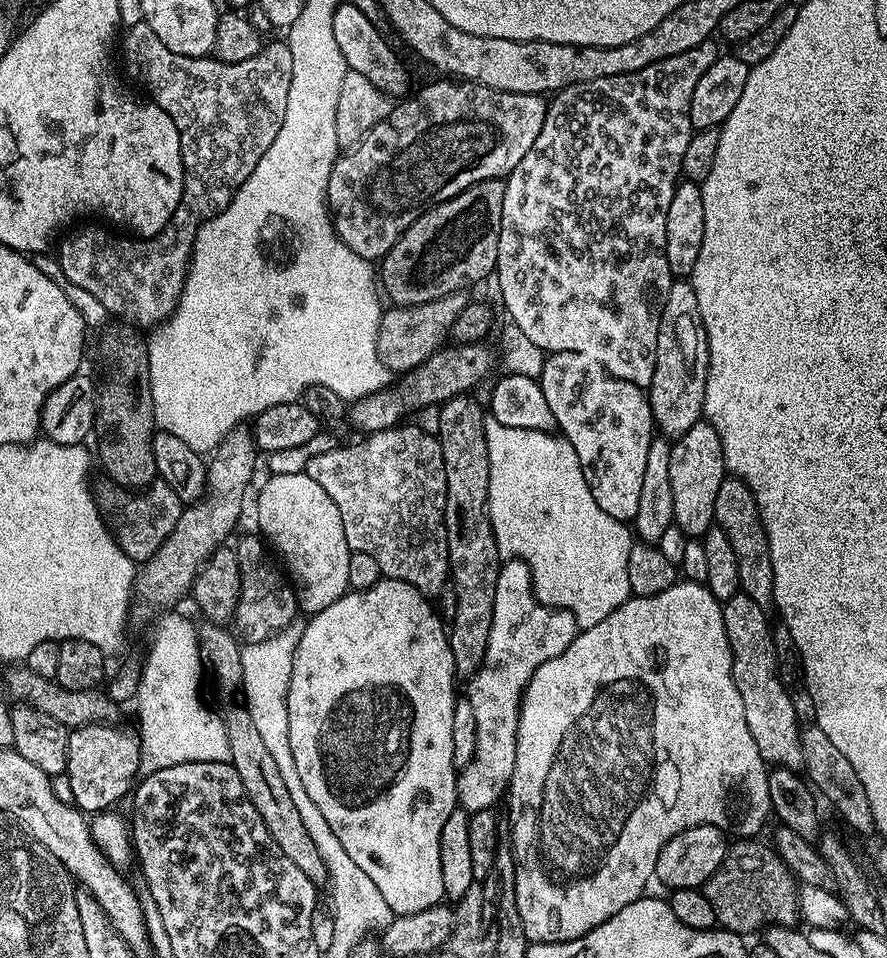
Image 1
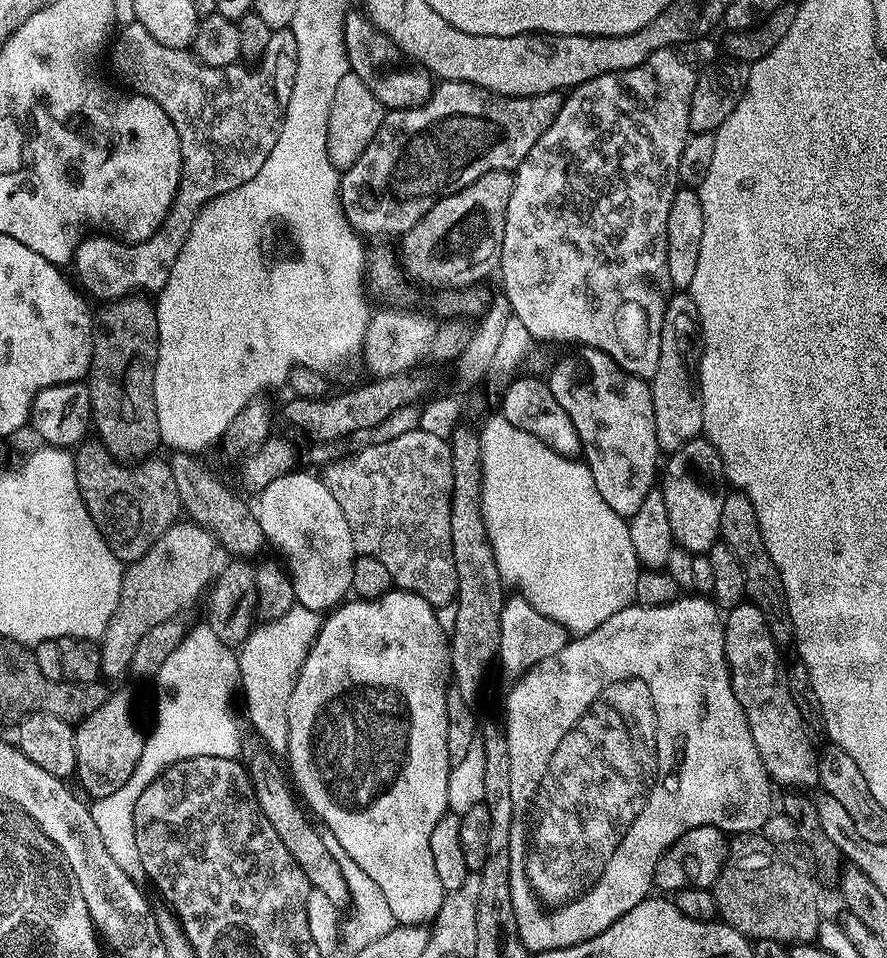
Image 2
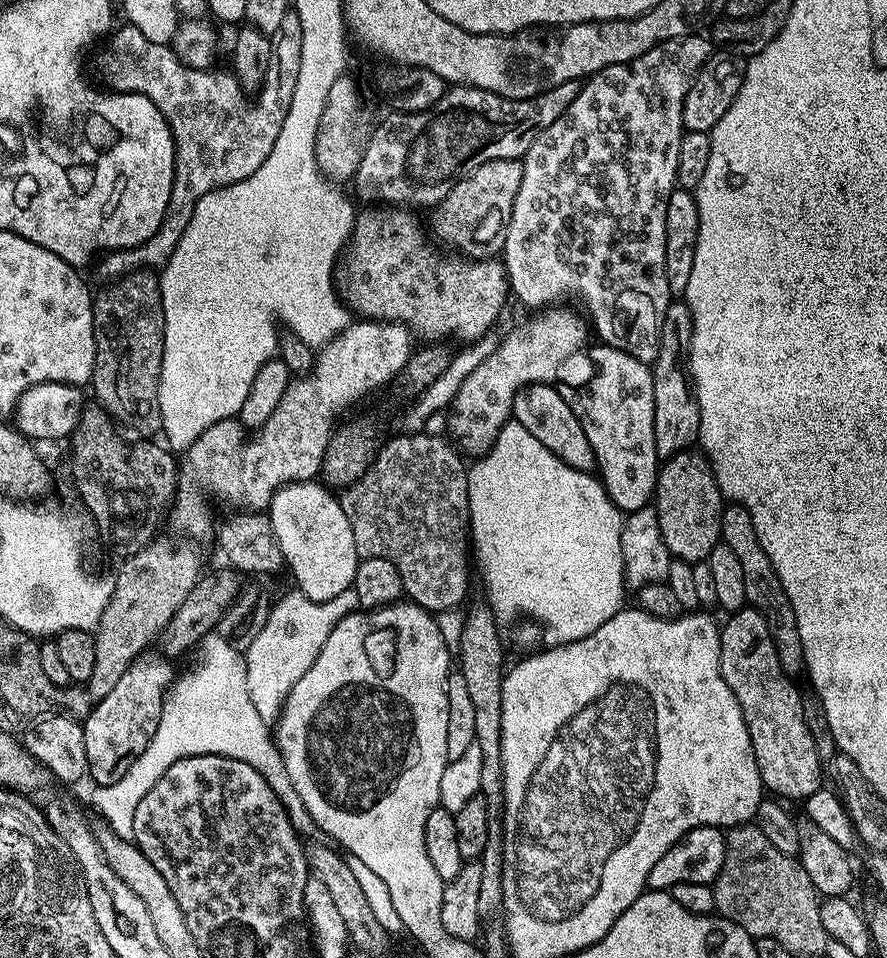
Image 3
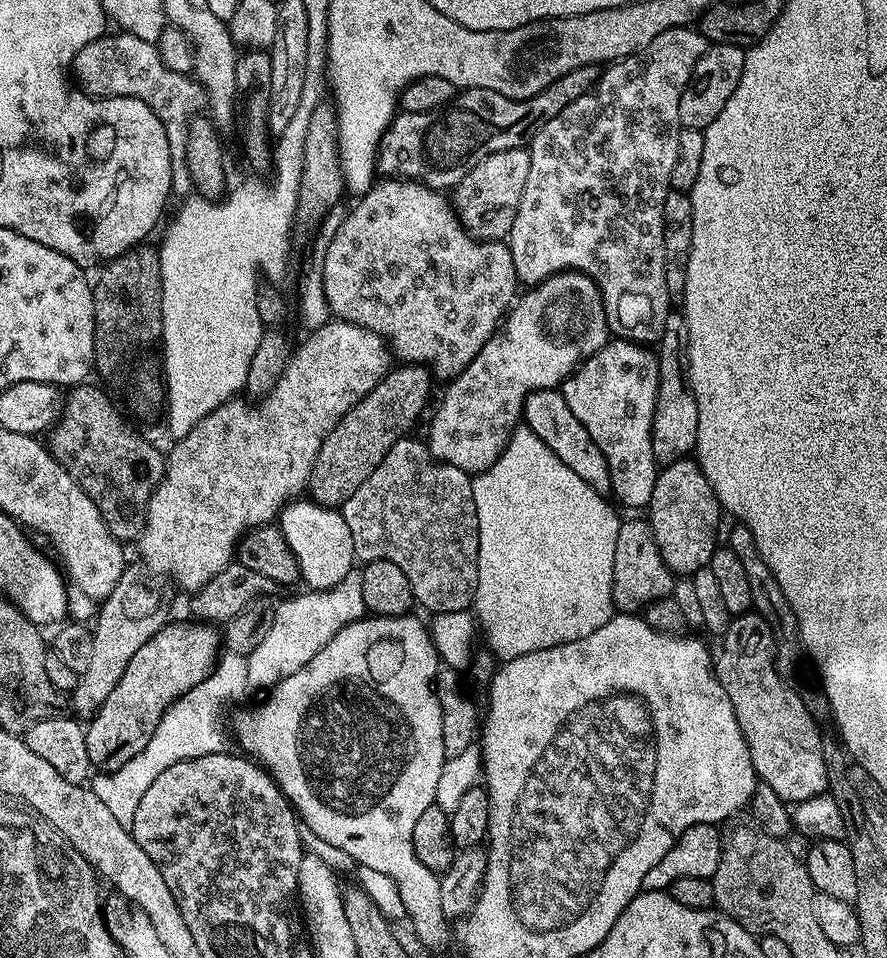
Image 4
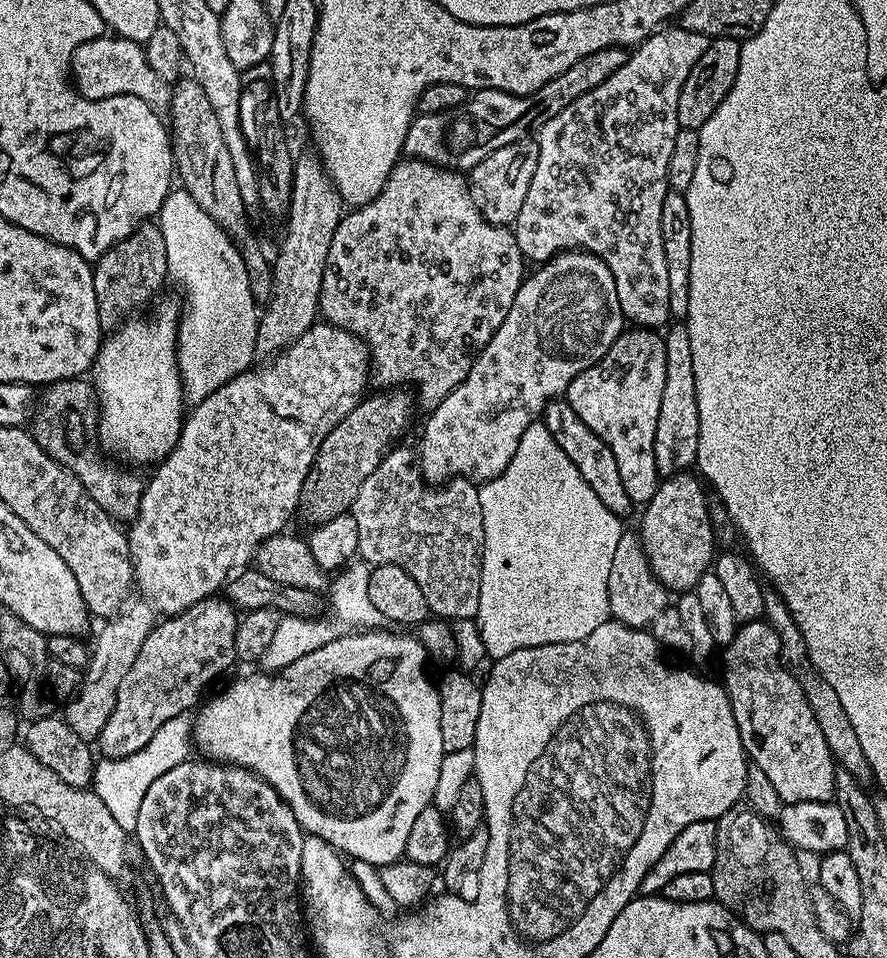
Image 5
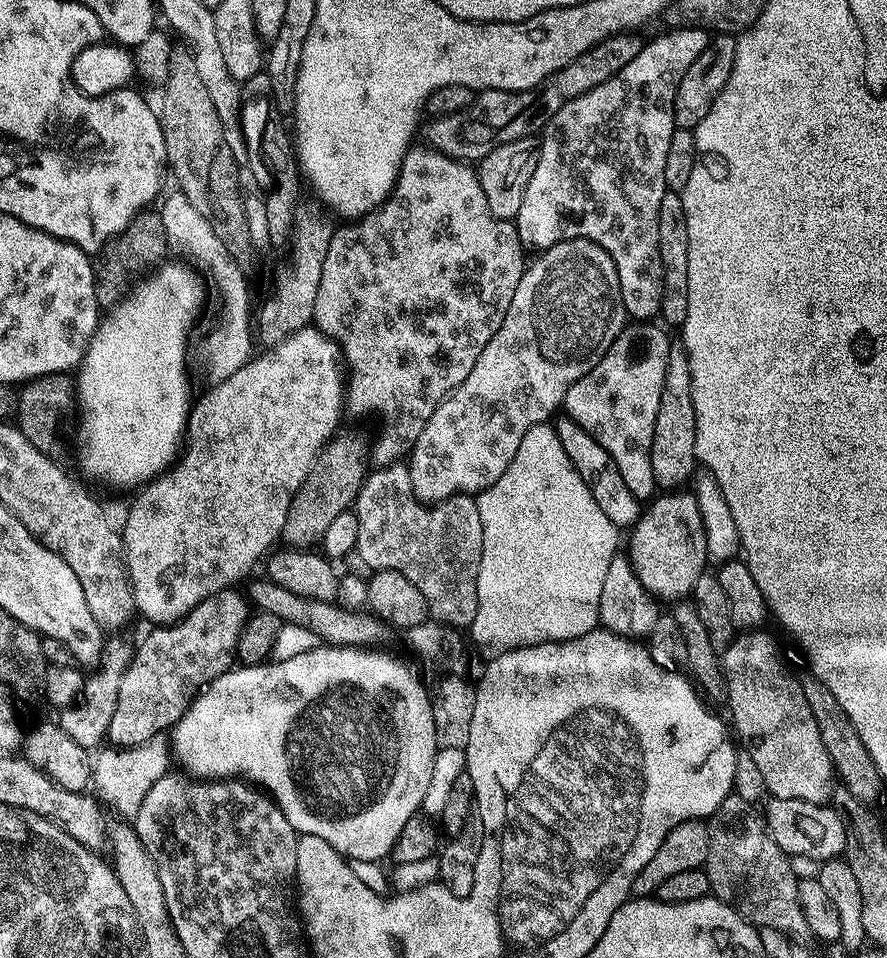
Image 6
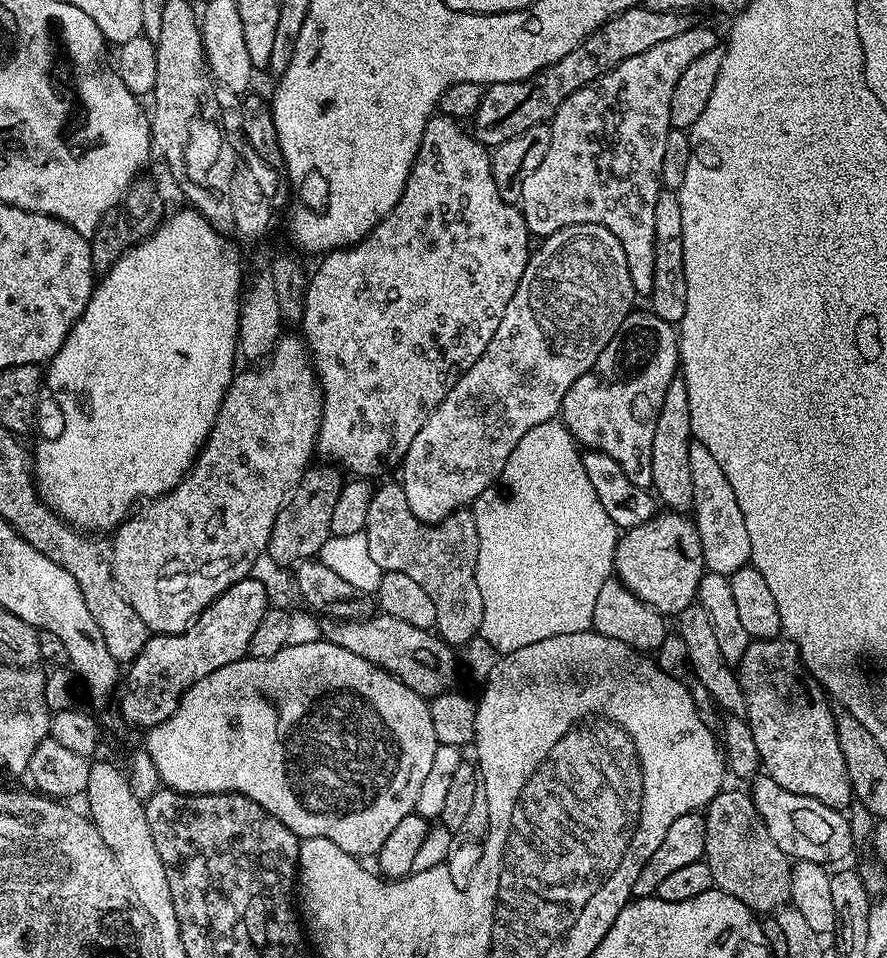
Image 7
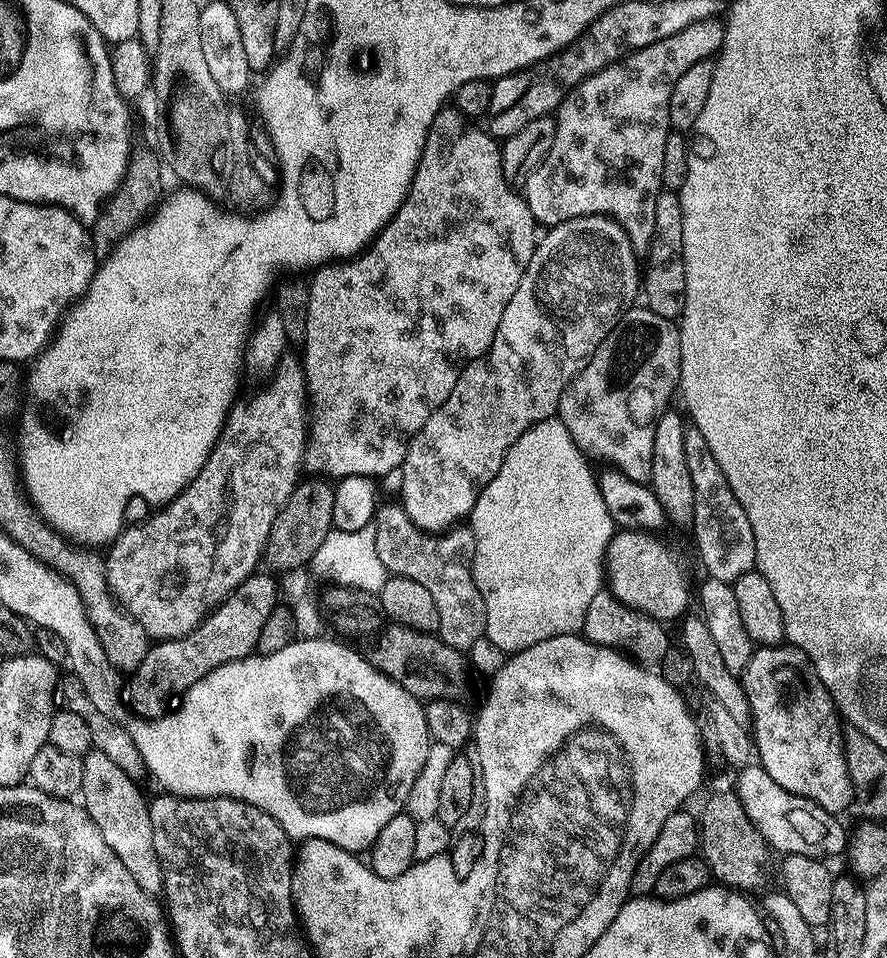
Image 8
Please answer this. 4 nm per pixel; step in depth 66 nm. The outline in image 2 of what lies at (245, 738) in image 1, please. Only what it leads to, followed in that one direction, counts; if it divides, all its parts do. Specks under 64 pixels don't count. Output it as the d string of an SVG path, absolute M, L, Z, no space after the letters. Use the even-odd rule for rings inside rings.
M258 746L249 754L248 760L246 759L248 776L252 779L252 793L256 796L258 806L264 817L274 826L274 832L278 834L278 838L282 838L282 846L286 846L286 850L290 850L294 862L298 862L298 866L302 870L302 874L306 874L309 885L315 891L326 894L326 898L330 898L330 902L334 902L337 910L347 909L350 901L346 878L342 878L342 868L338 866L338 862L334 862L334 854L330 854L330 850L326 850L320 837L320 828L313 823L309 813L297 800L289 781L285 777L284 781L279 776L279 762L281 764L281 761L264 746Z

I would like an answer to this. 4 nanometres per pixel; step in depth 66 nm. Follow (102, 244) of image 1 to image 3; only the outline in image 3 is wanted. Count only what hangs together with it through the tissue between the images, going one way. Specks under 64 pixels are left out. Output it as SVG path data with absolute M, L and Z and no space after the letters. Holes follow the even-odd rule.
M289 10L286 18L282 18L282 26L271 36L272 57L263 88L249 99L252 100L249 104L225 114L228 124L220 124L220 87L224 80L216 70L192 69L179 60L169 45L150 42L137 28L123 27L117 27L107 37L105 48L96 56L96 68L110 87L120 91L117 93L135 94L158 106L176 143L176 169L168 215L162 226L136 248L109 251L100 264L101 274L108 276L104 278L119 278L137 270L163 269L178 238L182 238L197 202L207 192L250 178L266 162L290 110L290 98L298 83L298 66L302 62L302 22L298 22L295 10Z

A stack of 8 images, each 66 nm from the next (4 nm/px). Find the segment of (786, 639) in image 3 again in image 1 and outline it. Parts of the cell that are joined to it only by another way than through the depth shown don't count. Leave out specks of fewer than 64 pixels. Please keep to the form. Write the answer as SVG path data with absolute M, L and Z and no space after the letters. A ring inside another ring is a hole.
M729 475L718 486L718 498L714 498L714 514L716 515L715 527L721 528L730 538L730 546L734 546L734 555L738 558L738 578L740 579L740 591L745 592L758 606L765 610L775 605L774 598L774 562L770 558L770 542L764 529L764 523L760 520L758 502L738 477Z

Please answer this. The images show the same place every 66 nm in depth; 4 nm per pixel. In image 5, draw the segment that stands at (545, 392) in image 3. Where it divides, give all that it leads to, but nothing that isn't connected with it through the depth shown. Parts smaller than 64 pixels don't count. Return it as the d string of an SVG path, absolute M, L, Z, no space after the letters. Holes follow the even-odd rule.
M567 399L553 400L544 410L542 423L548 427L548 433L558 442L558 446L562 446L562 450L566 450L566 458L570 458L570 462L574 462L574 466L578 466L578 474L582 474L582 478L586 478L586 486L590 486L590 490L594 490L594 494L598 494L598 498L602 502L602 506L606 506L606 510L610 510L618 517L623 517L624 512L633 511L632 499L630 494L626 494L626 486L622 486L622 474L618 474L618 462L614 462L614 454L610 450L610 446L606 442L602 442L602 438L598 438L598 434L594 434L594 430L590 430L590 426L586 426L586 422L577 418L574 410L568 405Z

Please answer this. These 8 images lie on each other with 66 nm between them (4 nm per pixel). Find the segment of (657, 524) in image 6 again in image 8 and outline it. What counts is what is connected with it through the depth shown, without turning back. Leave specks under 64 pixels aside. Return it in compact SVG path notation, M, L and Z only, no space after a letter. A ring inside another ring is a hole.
M639 530L613 531L612 541L604 551L606 588L635 612L644 612L661 622L679 621L689 611L688 584L671 552L656 539L655 535Z

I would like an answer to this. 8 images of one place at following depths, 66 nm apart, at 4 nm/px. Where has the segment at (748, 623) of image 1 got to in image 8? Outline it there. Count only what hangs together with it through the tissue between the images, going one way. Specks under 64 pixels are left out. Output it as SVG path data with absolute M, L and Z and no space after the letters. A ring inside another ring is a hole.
M787 642L757 647L742 674L742 681L746 698L749 699L749 708L752 710L754 752L766 774L770 774L770 778L774 778L778 786L813 800L827 812L841 814L848 807L853 807L852 778L848 773L848 762L844 753L846 728L834 698L818 678L806 653Z

